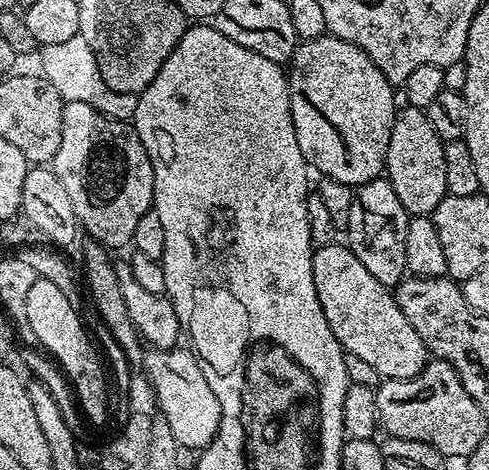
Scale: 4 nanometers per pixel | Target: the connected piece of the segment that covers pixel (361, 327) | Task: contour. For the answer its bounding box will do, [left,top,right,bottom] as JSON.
[311,242,429,380]

